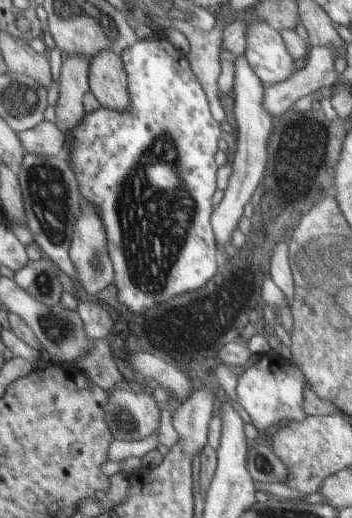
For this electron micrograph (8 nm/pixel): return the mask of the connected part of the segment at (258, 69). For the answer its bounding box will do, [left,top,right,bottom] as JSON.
[242,24,292,86]

